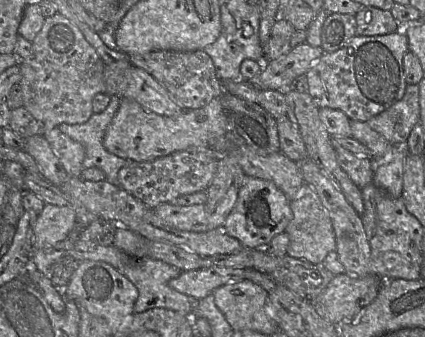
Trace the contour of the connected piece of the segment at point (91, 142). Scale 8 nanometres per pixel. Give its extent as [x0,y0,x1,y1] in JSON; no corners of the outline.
[60,97,132,186]

